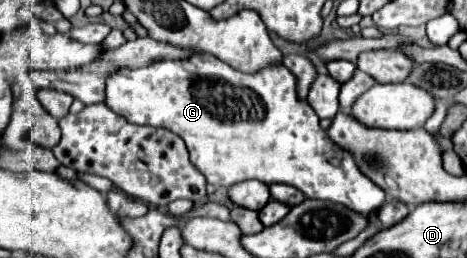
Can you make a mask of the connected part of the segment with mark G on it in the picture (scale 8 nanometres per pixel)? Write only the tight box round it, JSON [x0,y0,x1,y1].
[105,53,385,213]

